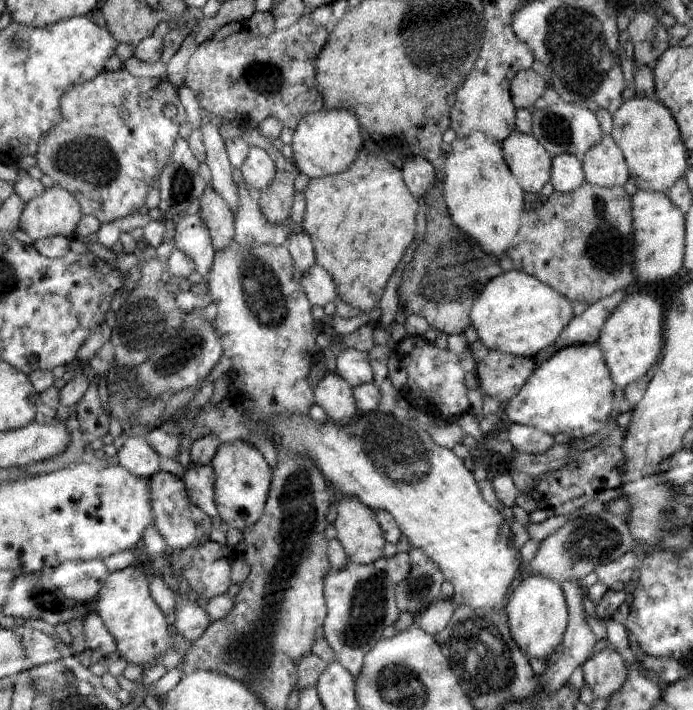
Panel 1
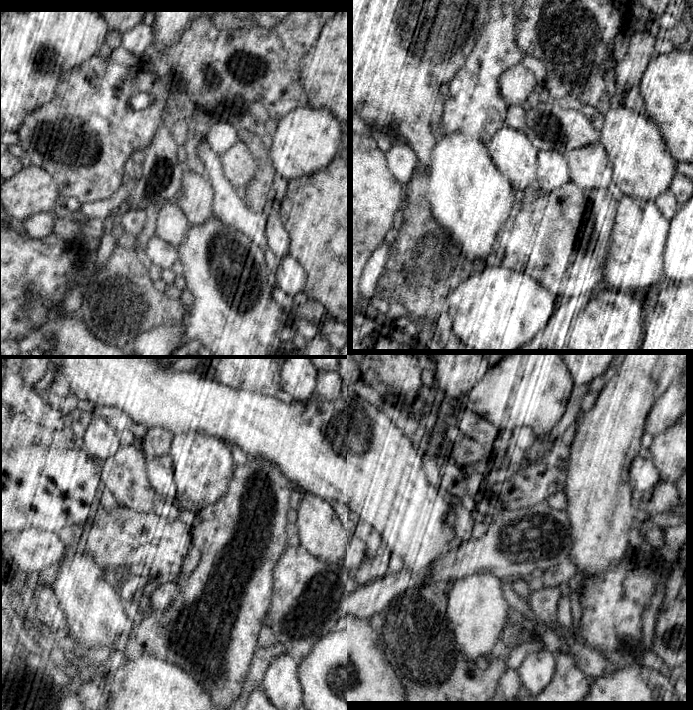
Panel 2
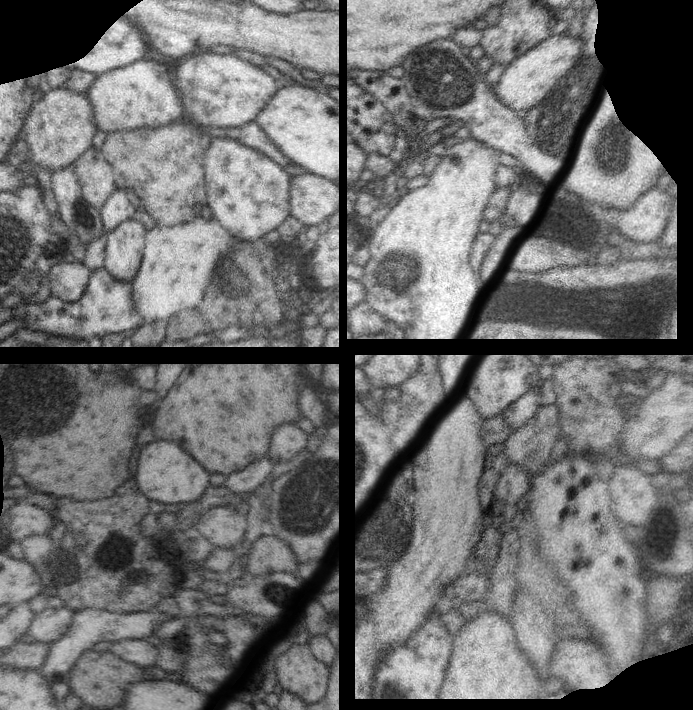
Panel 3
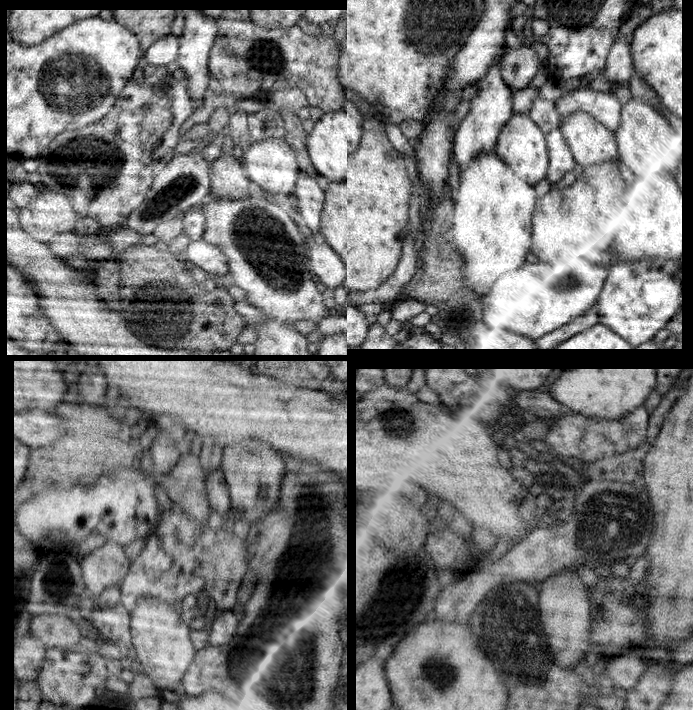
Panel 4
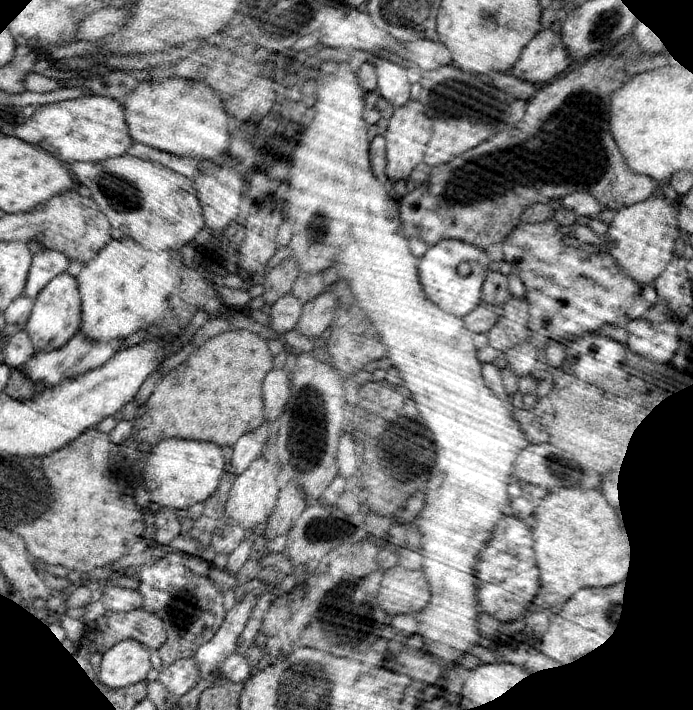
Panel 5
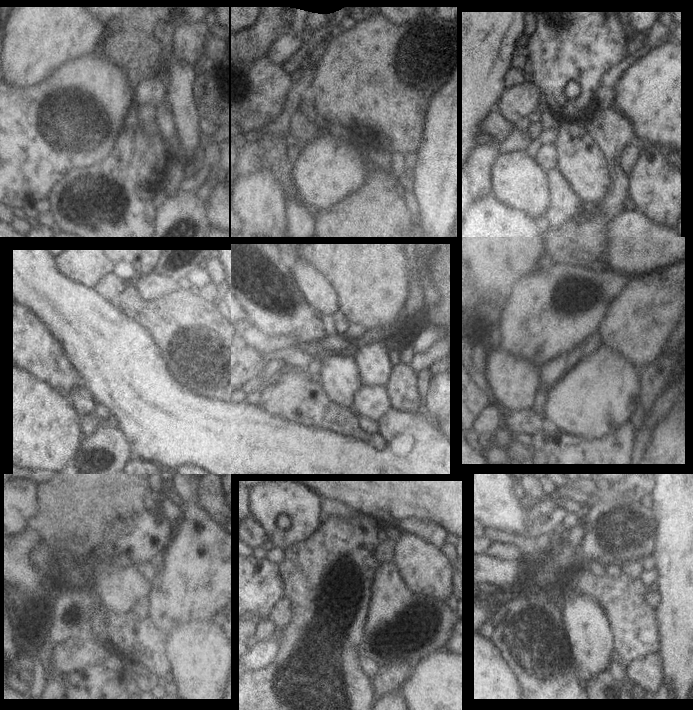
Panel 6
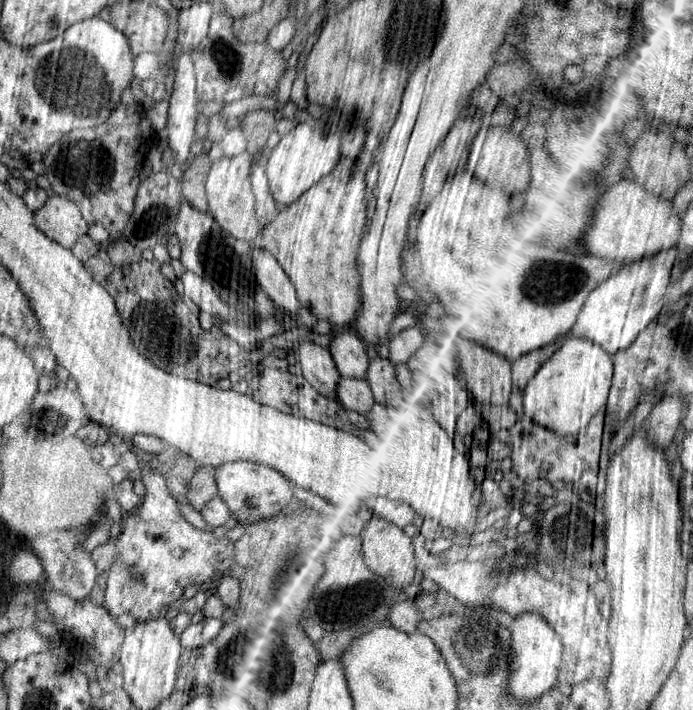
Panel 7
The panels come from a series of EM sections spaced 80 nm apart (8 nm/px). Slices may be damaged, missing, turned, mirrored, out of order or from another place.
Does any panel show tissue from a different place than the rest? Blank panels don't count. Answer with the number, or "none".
none

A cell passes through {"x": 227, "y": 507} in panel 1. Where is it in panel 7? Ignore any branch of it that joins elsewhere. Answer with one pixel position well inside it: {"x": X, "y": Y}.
{"x": 241, "y": 480}

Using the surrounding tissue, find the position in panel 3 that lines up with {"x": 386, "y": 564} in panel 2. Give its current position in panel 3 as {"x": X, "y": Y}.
{"x": 520, "y": 179}

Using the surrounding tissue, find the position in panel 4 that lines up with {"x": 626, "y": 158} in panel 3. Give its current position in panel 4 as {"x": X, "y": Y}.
{"x": 427, "y": 682}

